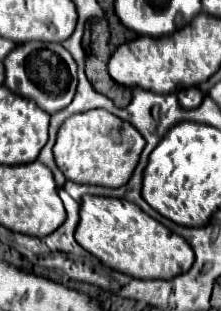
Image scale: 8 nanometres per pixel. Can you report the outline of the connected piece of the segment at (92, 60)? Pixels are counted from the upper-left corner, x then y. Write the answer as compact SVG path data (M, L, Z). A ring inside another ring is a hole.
M105 18L89 20L83 34L83 50L87 54L85 72L93 88L107 96L109 100L113 100L117 106L127 106L131 98L131 88L117 84L107 72L111 50L109 50L109 26Z

